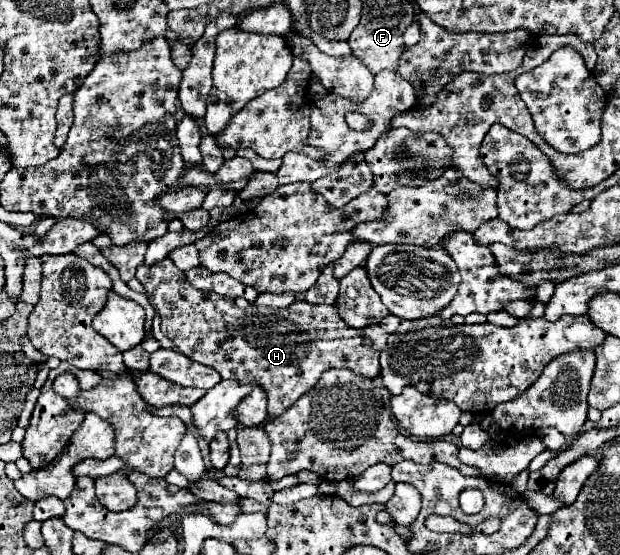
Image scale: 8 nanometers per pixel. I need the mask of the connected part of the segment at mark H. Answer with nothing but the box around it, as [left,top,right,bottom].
[135,257,379,417]

